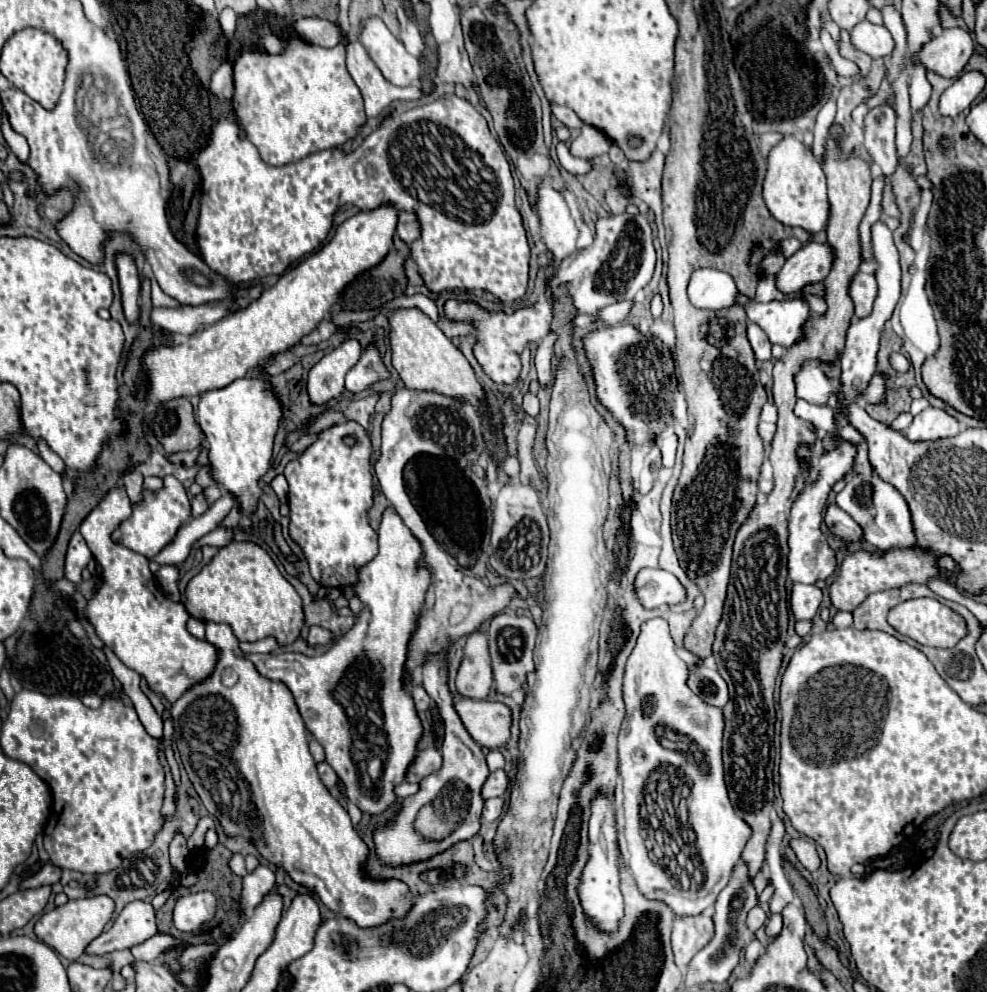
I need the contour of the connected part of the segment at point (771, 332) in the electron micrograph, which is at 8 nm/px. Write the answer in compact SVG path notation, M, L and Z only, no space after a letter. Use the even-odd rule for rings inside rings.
M824 281L808 283L800 291L794 291L788 299L782 301L768 301L768 303L750 303L746 305L746 315L752 323L758 323L770 343L792 347L802 339L804 325L810 319L810 307L804 295L826 295Z

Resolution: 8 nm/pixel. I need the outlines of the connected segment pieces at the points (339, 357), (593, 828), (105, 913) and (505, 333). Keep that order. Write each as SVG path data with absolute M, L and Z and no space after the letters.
M356 339L342 341L334 351L322 357L308 375L308 395L314 403L326 403L344 391L348 369L360 359L362 347Z
M598 797L592 805L590 817L590 861L582 873L580 899L584 911L600 925L604 931L616 931L616 923L622 917L622 893L618 877L618 829L616 829L616 805L612 799Z
M92 895L92 897L84 897L84 899L72 899L66 905L60 905L48 913L44 913L34 927L34 933L38 935L38 939L46 945L50 945L56 953L60 953L62 957L74 961L84 953L86 943L90 943L90 939L98 937L104 929L104 925L110 921L114 913L114 901L108 895Z
M546 293L546 297L538 299L534 305L518 309L512 315L508 315L504 311L488 311L474 301L448 299L444 303L444 317L450 321L458 321L458 323L472 323L474 335L476 335L476 343L472 351L482 371L498 385L512 385L520 377L520 369L522 369L520 353L524 351L524 347L548 335L548 325L552 321L550 305L552 305L550 293Z

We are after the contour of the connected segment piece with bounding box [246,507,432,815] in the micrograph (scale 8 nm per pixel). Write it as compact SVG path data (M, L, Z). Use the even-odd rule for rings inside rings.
M388 507L382 515L378 541L380 541L378 555L370 563L360 567L356 583L350 585L356 591L358 599L364 603L364 609L358 621L354 623L354 627L346 631L326 653L316 657L308 657L302 653L286 653L286 651L266 653L266 655L260 653L246 655L246 659L250 659L256 665L256 671L262 677L270 681L282 681L292 691L298 711L306 723L306 729L324 747L326 763L336 771L338 779L342 781L344 795L354 805L358 805L362 813L368 815L384 813L390 805L396 803L394 787L406 779L408 767L414 763L418 753L418 743L422 737L422 721L418 717L410 693L412 679L406 667L406 659L410 651L408 643L412 641L412 635L418 629L418 619L424 611L424 595L432 581L430 567L422 563L424 559L422 543L404 525L402 517L394 511L394 507ZM384 641L402 641L402 665L396 649L386 647ZM372 759L380 761L378 763L380 767L374 773L368 769L368 763Z

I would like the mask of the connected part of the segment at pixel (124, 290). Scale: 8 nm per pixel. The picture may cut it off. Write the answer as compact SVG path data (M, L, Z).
M116 253L114 255L116 271L118 271L118 283L120 283L120 301L128 323L138 325L140 319L140 275L136 261L130 253Z

